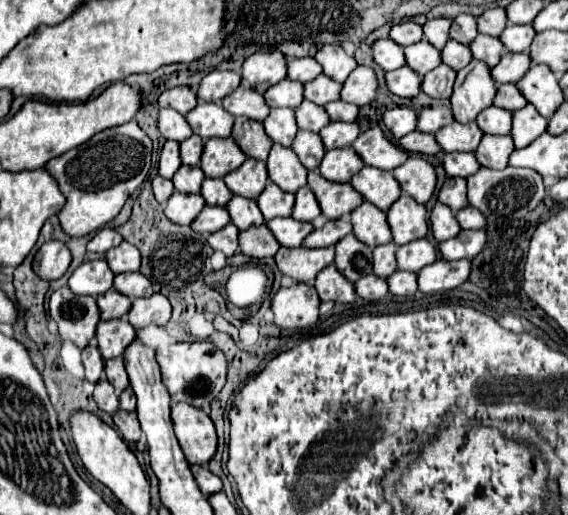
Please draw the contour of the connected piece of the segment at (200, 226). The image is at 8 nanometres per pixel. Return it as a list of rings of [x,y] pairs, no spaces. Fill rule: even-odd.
[[[205,206],[199,216],[191,222],[191,230],[199,234],[213,234],[229,224],[229,214],[221,206]]]

